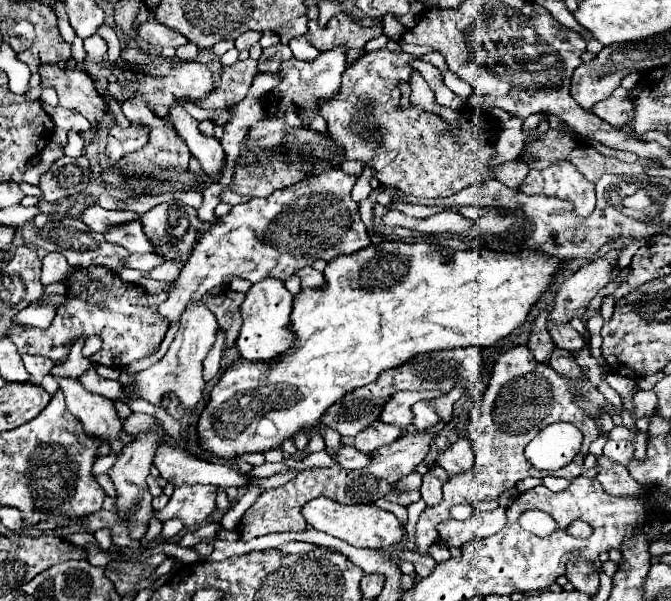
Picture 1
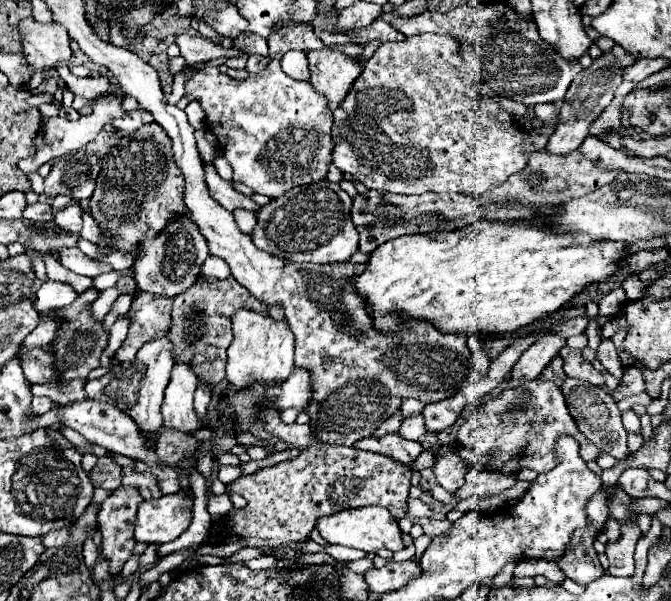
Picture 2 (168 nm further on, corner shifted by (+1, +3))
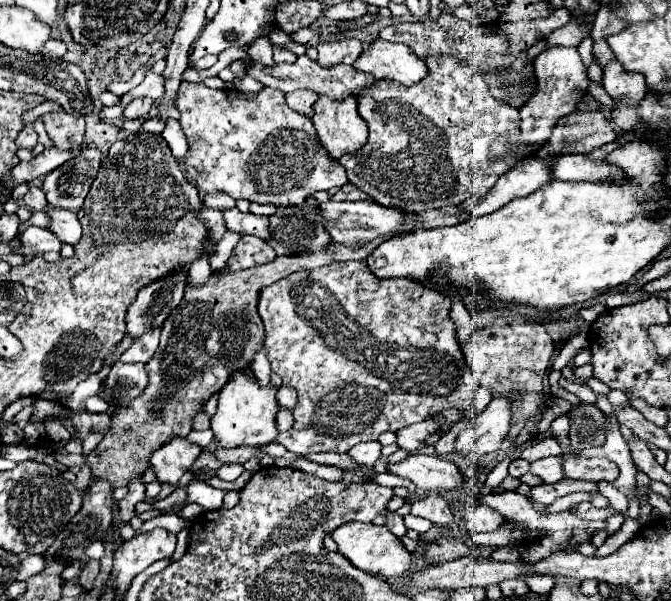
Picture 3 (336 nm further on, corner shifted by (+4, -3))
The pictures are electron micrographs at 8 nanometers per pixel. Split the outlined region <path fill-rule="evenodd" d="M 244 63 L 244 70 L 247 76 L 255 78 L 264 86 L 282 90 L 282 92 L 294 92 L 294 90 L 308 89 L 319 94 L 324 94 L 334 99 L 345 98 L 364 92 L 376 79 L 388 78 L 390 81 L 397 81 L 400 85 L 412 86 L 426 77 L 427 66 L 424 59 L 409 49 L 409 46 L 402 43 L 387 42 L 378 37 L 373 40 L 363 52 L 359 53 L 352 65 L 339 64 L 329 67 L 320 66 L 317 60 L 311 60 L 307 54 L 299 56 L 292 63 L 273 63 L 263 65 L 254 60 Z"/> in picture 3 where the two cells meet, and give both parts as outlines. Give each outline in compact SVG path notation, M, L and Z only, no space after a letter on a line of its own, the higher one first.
M381 37L360 52L352 66L357 71L372 74L375 79L388 78L405 86L422 81L428 72L424 59L409 46L387 42Z
M307 54L299 56L292 63L273 63L272 65L263 65L254 60L244 63L244 70L247 76L255 78L264 86L282 90L282 92L294 92L294 90L308 89L319 94L324 94L334 99L345 98L352 95L358 97L358 94L364 92L368 86L371 86L376 79L372 74L363 73L355 70L352 65L339 64L329 67L320 66L317 60L311 60Z

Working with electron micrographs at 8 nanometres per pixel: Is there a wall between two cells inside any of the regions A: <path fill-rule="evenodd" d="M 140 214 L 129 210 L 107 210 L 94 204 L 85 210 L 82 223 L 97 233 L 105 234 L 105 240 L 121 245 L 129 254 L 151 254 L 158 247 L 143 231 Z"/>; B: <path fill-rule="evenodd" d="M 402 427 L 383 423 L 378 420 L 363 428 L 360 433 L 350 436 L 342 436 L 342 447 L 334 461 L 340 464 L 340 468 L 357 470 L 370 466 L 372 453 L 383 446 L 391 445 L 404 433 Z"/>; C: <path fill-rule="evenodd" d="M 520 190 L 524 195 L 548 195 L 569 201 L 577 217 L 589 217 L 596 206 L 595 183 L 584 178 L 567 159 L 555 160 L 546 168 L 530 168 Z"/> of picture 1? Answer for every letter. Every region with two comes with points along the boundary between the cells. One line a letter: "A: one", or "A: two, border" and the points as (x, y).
A: two, border (139, 220), (115, 226), (103, 233)
B: two, border (342, 444), (354, 446), (358, 450), (371, 454)
C: one

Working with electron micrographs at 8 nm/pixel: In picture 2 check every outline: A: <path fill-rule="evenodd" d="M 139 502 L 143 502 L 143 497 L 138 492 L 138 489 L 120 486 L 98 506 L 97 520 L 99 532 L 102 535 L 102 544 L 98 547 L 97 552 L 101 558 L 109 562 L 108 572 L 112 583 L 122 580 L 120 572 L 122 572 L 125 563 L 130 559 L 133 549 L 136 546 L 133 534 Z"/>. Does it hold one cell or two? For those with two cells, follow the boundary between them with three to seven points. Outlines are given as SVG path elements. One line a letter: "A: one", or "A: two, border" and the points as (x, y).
A: one

